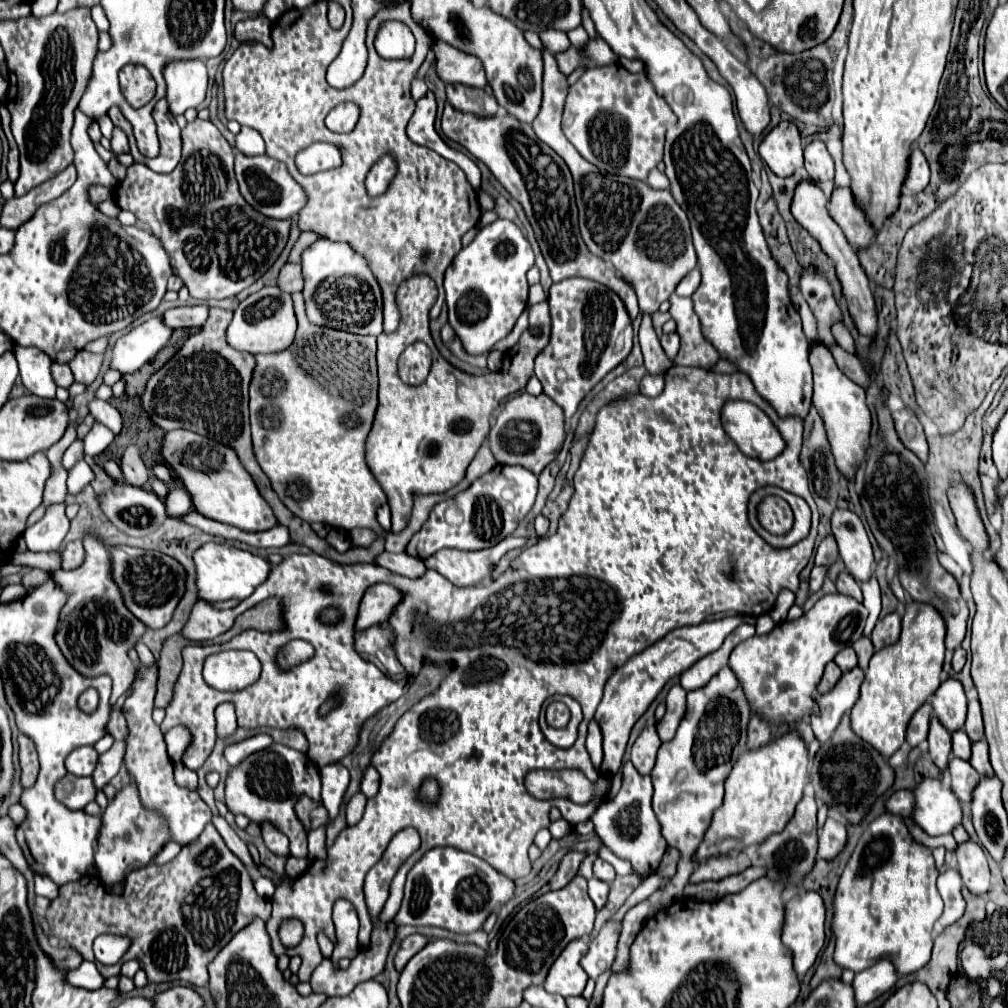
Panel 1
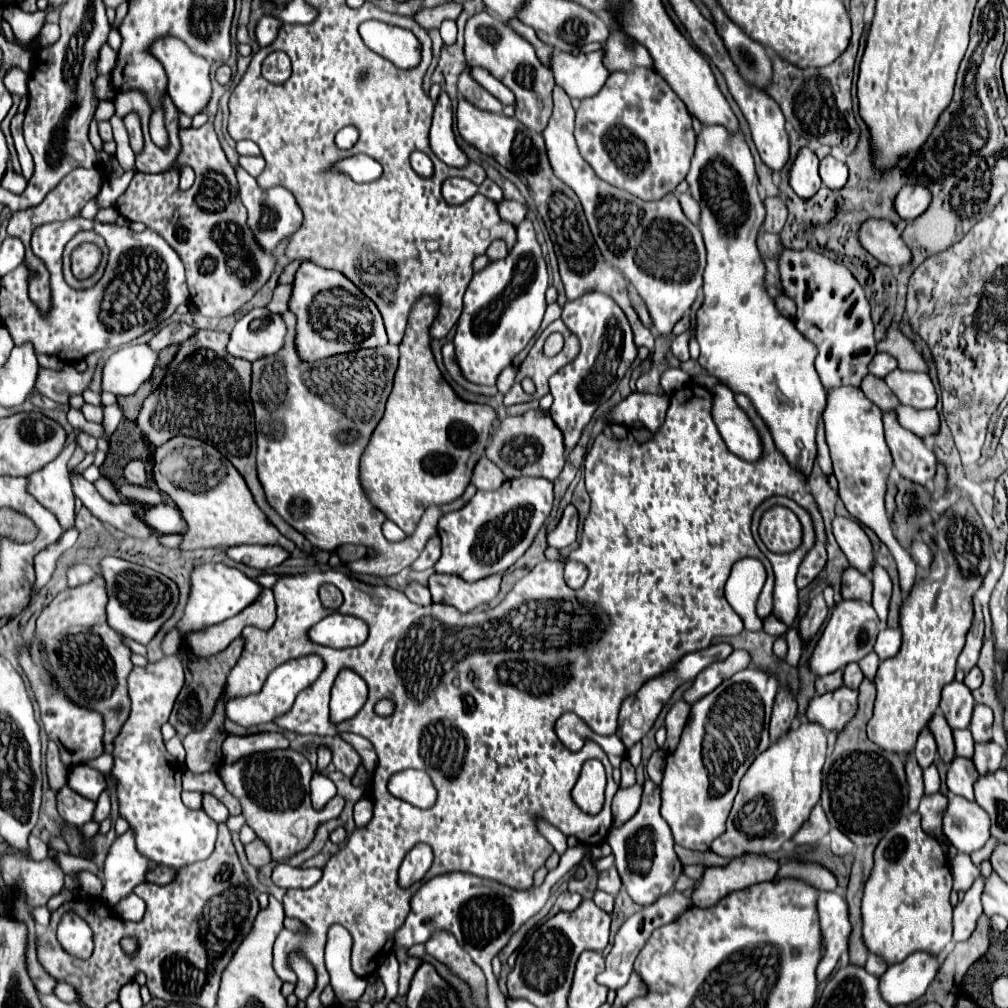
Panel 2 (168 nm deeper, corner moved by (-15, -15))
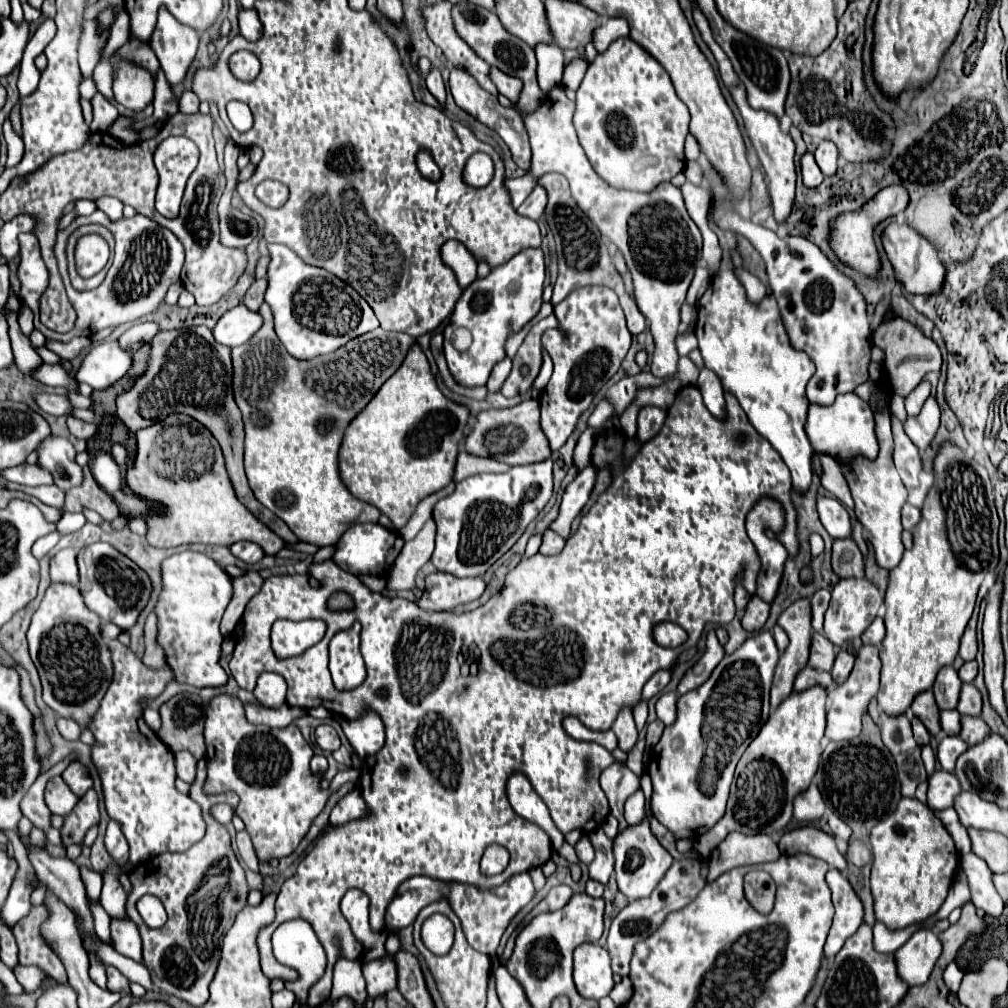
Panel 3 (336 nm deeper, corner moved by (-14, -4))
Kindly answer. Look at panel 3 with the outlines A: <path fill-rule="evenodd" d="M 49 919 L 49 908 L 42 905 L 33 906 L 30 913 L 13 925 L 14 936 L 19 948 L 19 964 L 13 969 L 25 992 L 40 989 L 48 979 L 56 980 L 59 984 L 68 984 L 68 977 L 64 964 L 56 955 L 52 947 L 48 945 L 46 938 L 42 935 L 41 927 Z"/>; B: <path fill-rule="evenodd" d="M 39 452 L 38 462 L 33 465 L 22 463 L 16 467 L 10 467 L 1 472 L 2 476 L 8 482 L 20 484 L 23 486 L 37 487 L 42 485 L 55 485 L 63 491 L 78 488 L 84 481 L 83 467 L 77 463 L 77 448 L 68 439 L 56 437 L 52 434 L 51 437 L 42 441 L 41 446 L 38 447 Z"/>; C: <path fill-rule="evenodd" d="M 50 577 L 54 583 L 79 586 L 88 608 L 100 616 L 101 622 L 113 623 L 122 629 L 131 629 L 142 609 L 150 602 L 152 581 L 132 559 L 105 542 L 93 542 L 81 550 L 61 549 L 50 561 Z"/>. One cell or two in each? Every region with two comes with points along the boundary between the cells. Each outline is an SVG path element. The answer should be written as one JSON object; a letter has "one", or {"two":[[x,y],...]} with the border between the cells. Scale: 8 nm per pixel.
{"A":{"two":[[19,964],[35,965],[48,978]]},"B":{"two":[[37,463],[52,474],[55,484]]},"C":{"two":[[79,550],[76,556],[79,585]]}}

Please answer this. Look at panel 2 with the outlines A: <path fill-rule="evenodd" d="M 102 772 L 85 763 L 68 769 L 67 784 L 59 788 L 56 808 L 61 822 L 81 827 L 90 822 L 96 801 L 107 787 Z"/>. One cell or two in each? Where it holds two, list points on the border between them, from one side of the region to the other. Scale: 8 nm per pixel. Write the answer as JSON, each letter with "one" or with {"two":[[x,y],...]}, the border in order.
{"A":{"two":[[66,785],[80,795],[95,802]]}}

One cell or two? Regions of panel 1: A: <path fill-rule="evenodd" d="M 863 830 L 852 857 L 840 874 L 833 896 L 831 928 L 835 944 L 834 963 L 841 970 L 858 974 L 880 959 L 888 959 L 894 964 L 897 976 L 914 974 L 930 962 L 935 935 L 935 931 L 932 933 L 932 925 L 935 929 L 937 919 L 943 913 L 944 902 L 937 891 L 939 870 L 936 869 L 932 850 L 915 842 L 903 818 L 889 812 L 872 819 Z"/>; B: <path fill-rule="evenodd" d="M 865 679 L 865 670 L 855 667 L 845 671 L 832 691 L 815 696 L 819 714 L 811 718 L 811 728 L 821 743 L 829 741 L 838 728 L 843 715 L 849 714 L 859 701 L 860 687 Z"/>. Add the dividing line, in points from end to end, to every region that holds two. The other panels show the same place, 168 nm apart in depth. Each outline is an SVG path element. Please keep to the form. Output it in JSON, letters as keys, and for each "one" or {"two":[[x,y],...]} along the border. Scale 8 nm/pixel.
{"A":"one","B":"one"}

